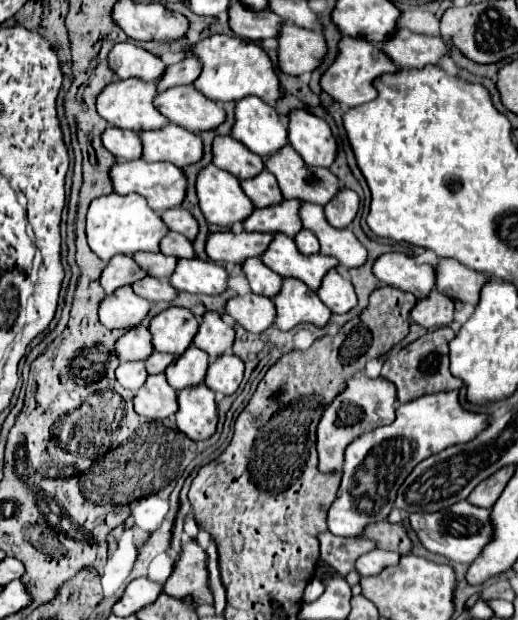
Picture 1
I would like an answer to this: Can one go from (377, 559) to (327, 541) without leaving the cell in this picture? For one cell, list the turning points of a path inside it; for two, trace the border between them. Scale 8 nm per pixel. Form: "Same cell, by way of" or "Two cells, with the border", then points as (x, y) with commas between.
Two cells, with the border (355, 569), (356, 560), (358, 560), (358, 558), (360, 558), (360, 556), (363, 556), (365, 553), (375, 550), (377, 547)

